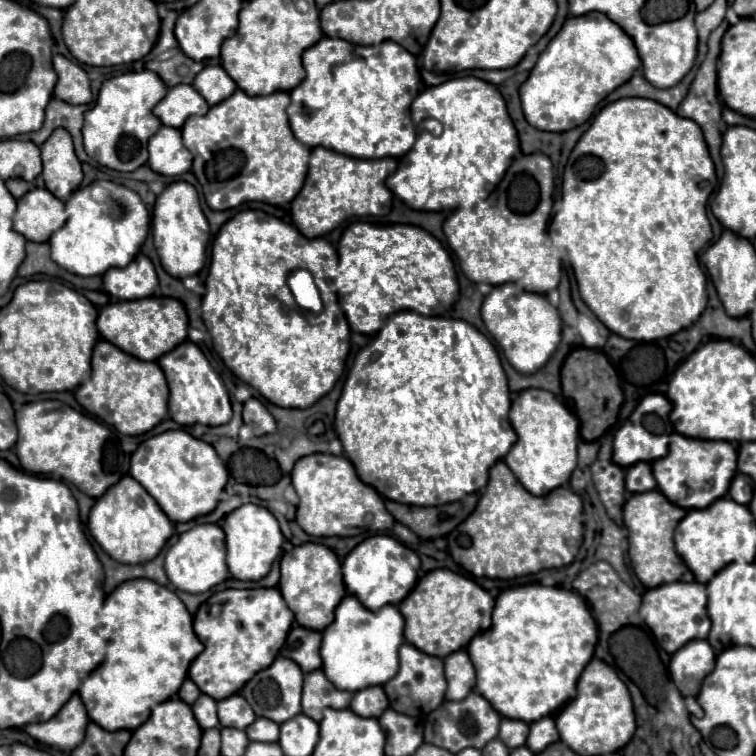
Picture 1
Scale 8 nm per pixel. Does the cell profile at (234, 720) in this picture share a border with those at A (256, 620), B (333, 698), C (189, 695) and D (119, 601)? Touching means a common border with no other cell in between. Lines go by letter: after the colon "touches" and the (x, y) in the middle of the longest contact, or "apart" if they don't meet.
A: touches (228, 696)
B: apart
C: apart
D: apart

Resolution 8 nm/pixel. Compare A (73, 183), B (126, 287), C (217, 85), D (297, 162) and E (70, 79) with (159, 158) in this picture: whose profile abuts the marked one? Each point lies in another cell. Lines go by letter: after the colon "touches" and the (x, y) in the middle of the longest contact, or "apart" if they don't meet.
A: apart
B: apart
C: apart
D: touches (187, 149)
E: apart

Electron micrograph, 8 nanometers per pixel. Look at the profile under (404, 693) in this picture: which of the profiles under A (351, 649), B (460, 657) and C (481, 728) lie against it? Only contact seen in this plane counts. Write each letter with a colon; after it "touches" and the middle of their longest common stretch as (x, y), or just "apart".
A: touches (398, 666)
B: touches (445, 678)
C: touches (434, 709)

